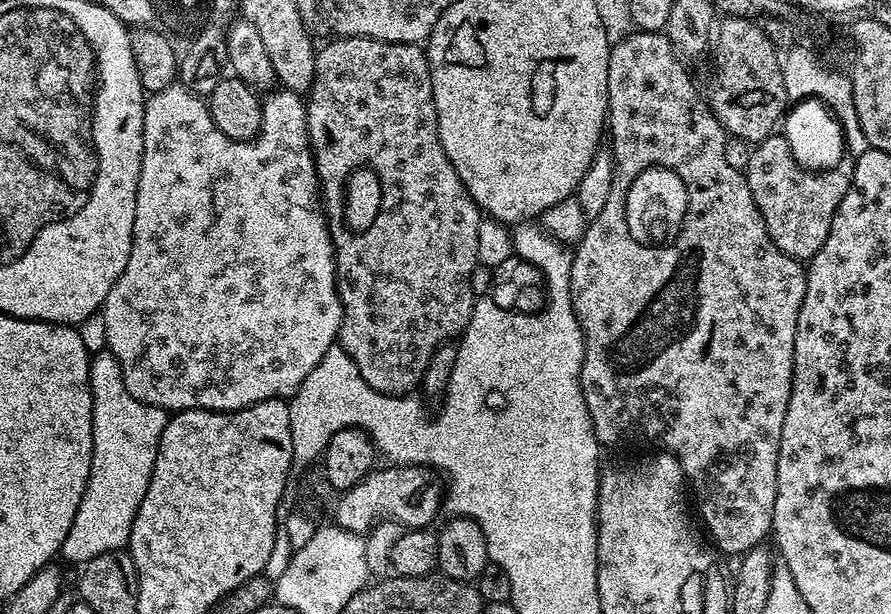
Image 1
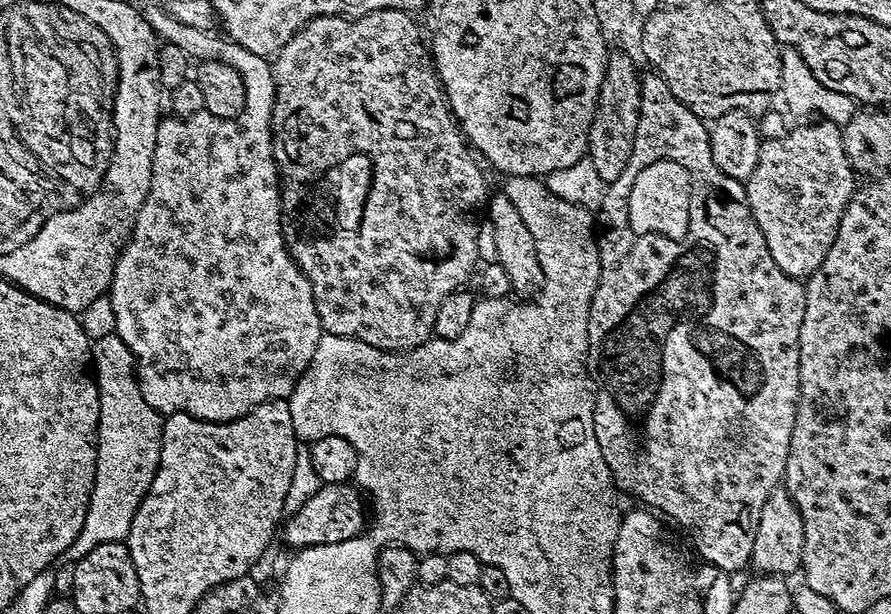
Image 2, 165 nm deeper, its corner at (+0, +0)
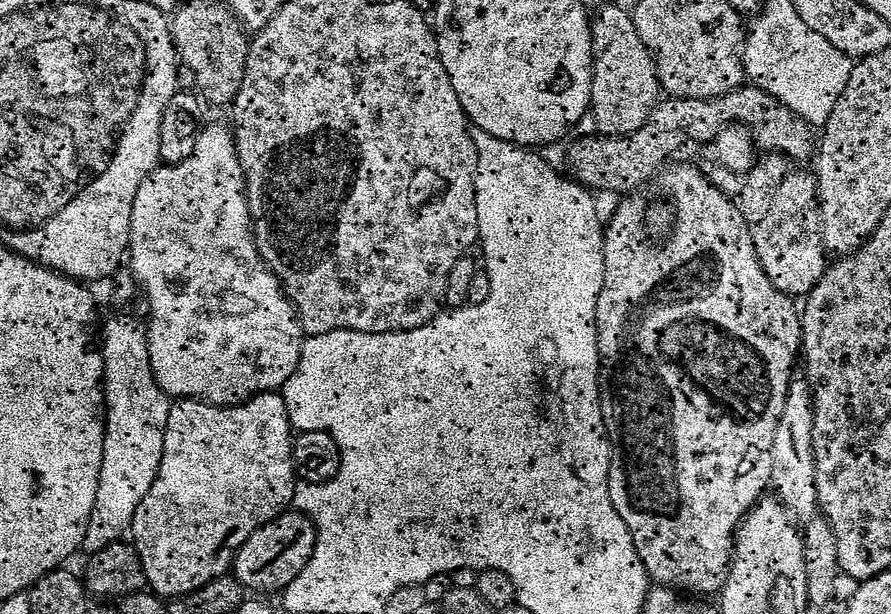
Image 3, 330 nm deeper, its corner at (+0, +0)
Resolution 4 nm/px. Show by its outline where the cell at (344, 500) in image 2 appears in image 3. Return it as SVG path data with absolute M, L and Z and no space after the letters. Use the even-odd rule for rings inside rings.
M285 510L270 522L258 526L258 530L254 530L254 534L250 534L250 538L246 538L246 542L242 542L242 546L236 552L236 559L232 561L231 571L245 589L252 591L253 588L256 591L253 593L276 592L276 594L280 594L283 593L286 586L290 586L290 582L294 582L294 578L298 578L302 566L306 566L315 545L316 528L309 516L299 510Z

